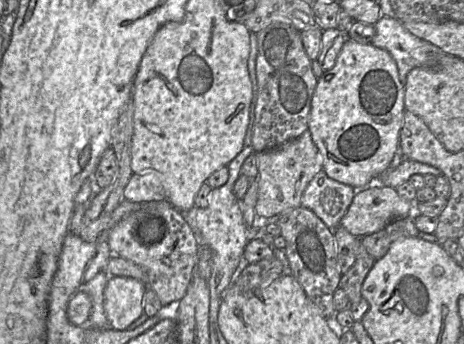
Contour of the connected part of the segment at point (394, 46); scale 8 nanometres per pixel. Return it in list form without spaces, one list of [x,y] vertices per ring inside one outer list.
[[[381,16],[374,24],[375,34],[371,44],[388,51],[397,64],[398,76],[401,84],[405,85],[407,74],[415,67],[426,67],[430,69],[439,69],[441,66],[442,58],[445,53],[439,47],[418,38],[409,32],[401,21],[397,18]]]

